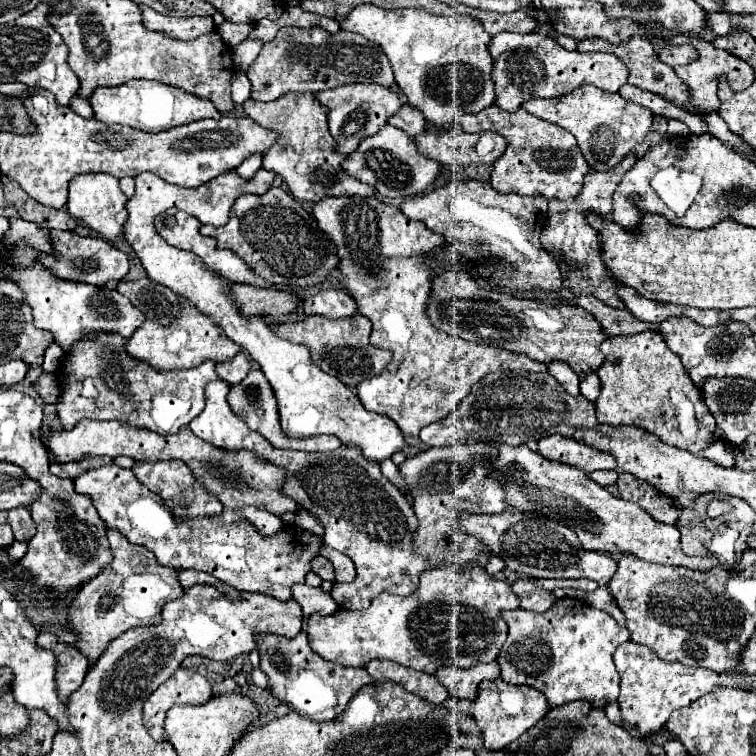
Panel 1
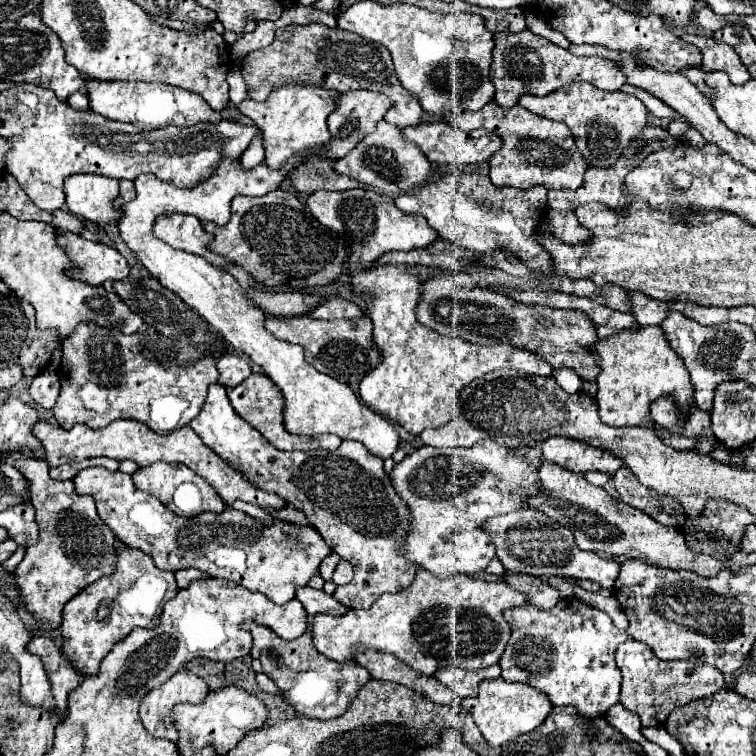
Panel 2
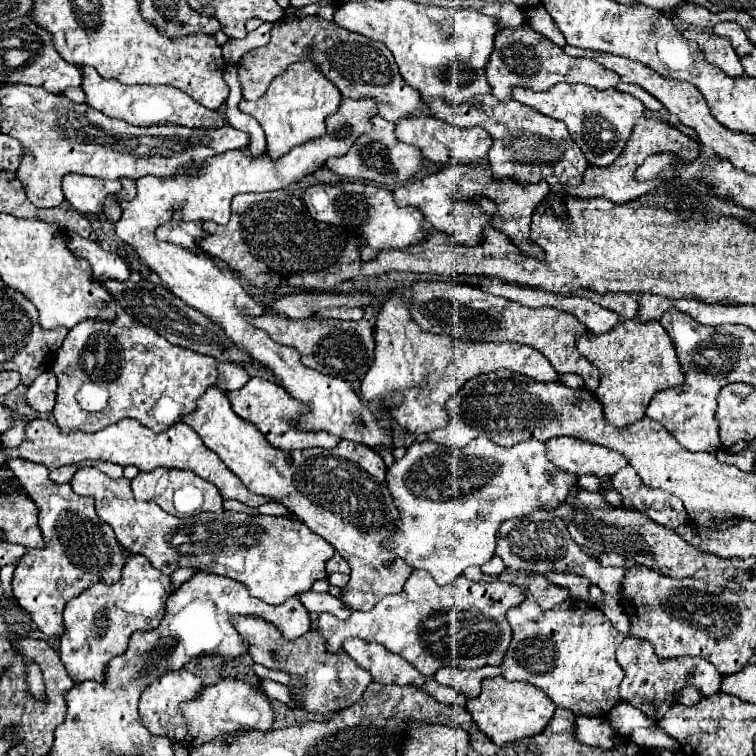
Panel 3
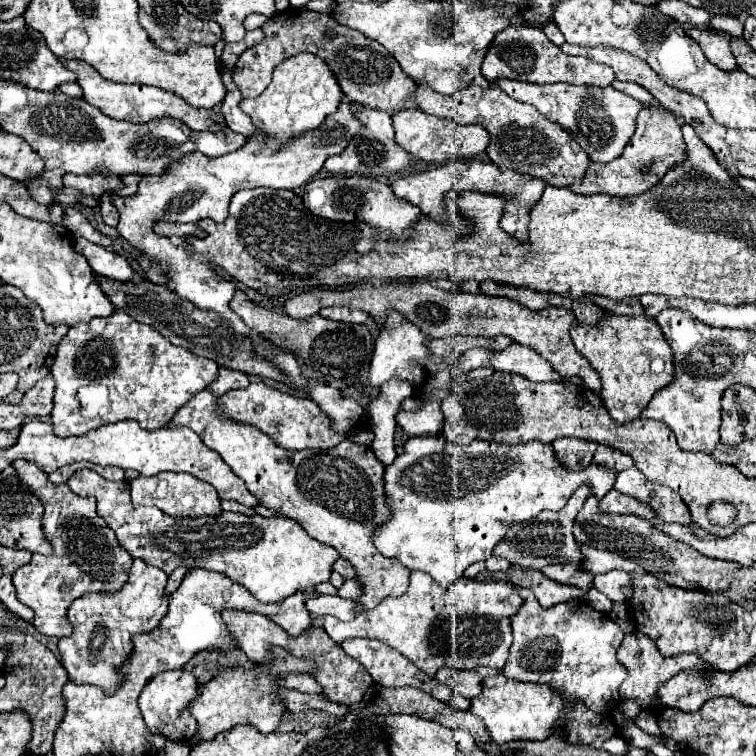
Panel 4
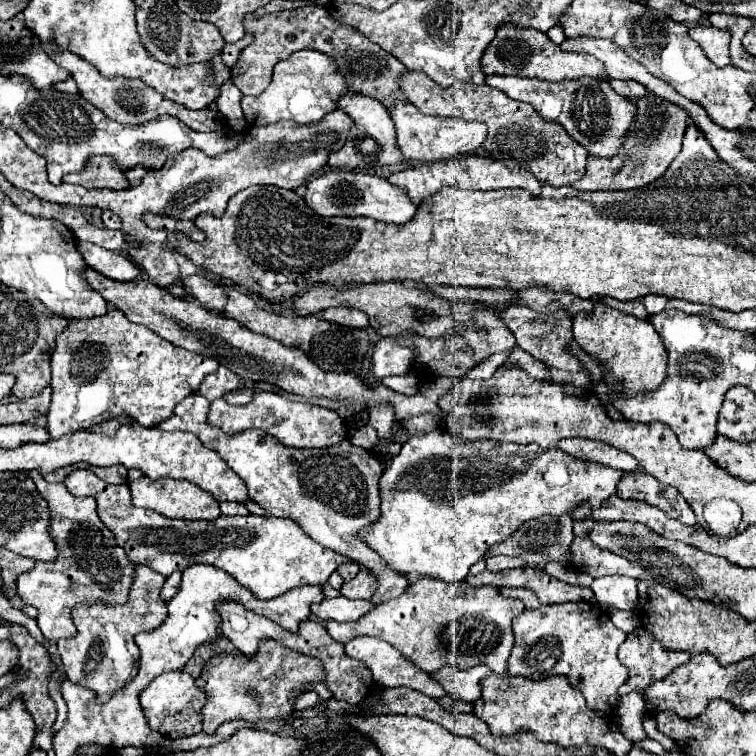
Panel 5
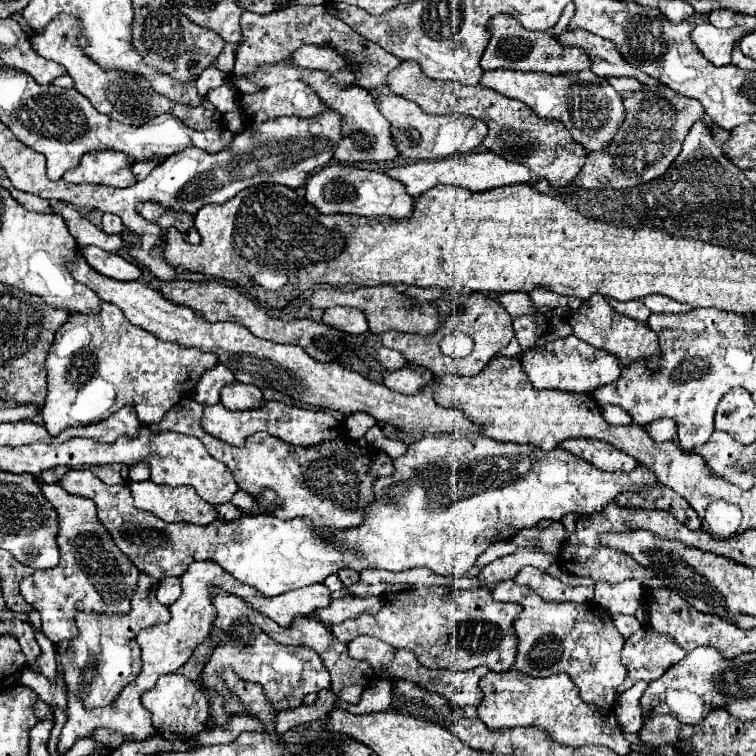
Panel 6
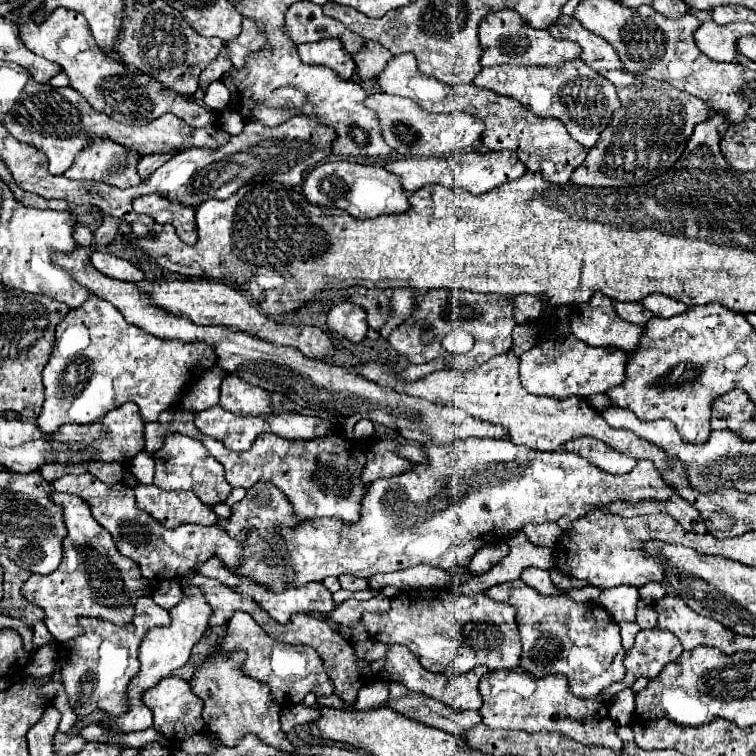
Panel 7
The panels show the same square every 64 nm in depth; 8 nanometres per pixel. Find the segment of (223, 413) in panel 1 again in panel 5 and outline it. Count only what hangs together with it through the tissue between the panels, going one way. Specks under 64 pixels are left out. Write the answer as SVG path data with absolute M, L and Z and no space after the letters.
M192 394L184 398L172 412L160 430L186 430L196 434L202 444L214 450L246 484L248 496L258 502L268 514L278 518L290 518L298 522L308 536L318 544L348 556L362 568L370 568L378 576L378 590L370 598L374 604L392 600L408 588L404 574L390 570L382 558L370 550L360 538L358 530L370 526L380 516L378 480L382 466L368 450L354 446L350 440L342 440L328 448L286 448L280 440L262 430L246 430L236 436L228 436L214 428L206 420L210 402L204 396Z

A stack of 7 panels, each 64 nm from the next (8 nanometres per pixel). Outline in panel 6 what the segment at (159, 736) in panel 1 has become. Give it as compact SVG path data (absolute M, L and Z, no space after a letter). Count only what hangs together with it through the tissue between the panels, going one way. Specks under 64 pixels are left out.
M164 674L156 686L142 694L142 704L152 712L152 724L156 732L166 740L190 740L202 730L208 722L208 698L192 680L182 674Z

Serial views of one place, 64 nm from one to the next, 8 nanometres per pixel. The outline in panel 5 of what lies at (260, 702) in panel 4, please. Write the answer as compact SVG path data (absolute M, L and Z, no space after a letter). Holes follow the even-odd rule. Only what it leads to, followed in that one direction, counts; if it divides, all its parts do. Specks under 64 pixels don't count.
M262 640L258 652L254 656L234 656L234 654L216 654L204 666L198 684L206 692L208 702L202 708L204 716L204 732L214 734L222 722L228 720L272 720L272 718L288 718L294 712L294 702L306 688L314 682L324 682L326 672L320 660L298 654L286 646L280 646L274 640ZM256 686L258 696L250 696L246 690ZM292 696L292 710L290 710Z

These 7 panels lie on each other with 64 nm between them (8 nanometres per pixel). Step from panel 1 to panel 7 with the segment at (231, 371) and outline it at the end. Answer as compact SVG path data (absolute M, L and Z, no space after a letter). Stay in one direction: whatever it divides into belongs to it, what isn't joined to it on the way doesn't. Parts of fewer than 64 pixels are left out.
M214 366L206 370L200 376L198 382L192 386L192 390L182 398L184 408L192 408L192 412L202 412L206 408L216 406L220 398L220 382L224 378L224 372Z

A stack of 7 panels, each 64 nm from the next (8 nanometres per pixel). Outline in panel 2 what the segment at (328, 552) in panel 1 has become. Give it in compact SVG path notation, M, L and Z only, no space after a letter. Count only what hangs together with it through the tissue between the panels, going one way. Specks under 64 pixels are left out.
M344 560L344 562L334 570L332 582L334 582L336 586L340 586L340 584L348 584L350 580L352 580L352 566Z

